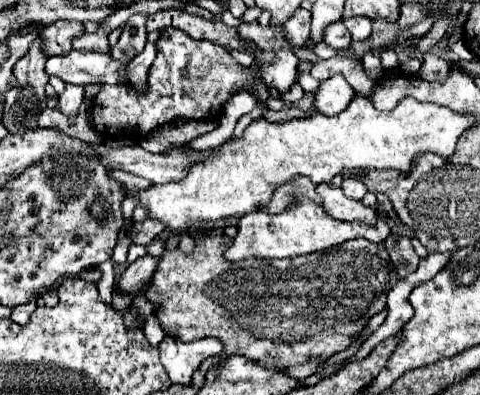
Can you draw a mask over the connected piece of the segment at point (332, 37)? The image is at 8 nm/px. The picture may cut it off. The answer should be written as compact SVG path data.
M336 22L334 26L330 26L330 30L326 30L324 42L326 42L328 46L332 46L334 50L344 50L344 48L350 46L352 38L350 38L346 26L344 26L342 22Z

